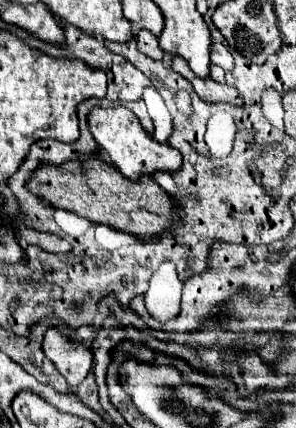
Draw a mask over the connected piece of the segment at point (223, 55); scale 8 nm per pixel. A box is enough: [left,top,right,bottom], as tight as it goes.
[211,42,233,70]

